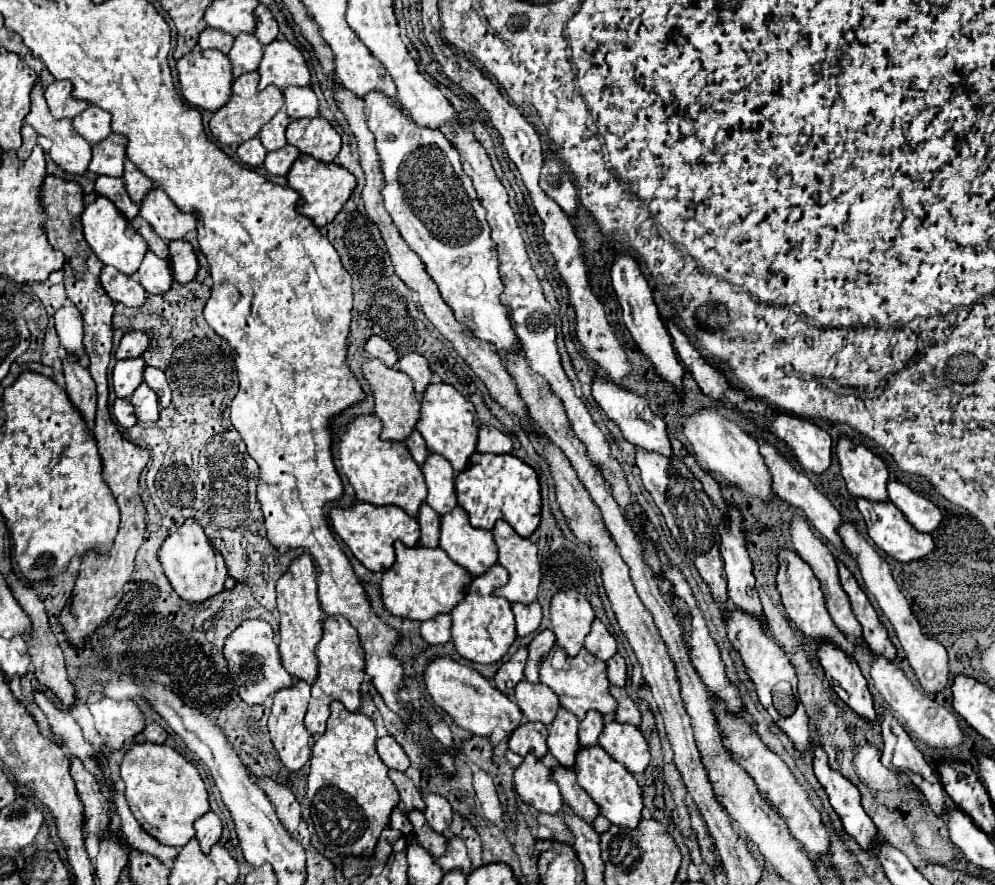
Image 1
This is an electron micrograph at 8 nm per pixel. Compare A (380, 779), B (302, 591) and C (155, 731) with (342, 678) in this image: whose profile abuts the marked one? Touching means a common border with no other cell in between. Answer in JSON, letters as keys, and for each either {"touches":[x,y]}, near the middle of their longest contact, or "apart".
{"A":{"touches":[329,712]},"B":{"touches":[315,655]},"C":"apart"}

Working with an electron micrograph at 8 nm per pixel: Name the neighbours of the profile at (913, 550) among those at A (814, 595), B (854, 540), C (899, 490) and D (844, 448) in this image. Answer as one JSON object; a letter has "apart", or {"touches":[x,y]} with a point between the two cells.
{"A":"apart","B":{"touches":[875,547]},"C":{"touches":[908,520]},"D":{"touches":[872,500]}}

